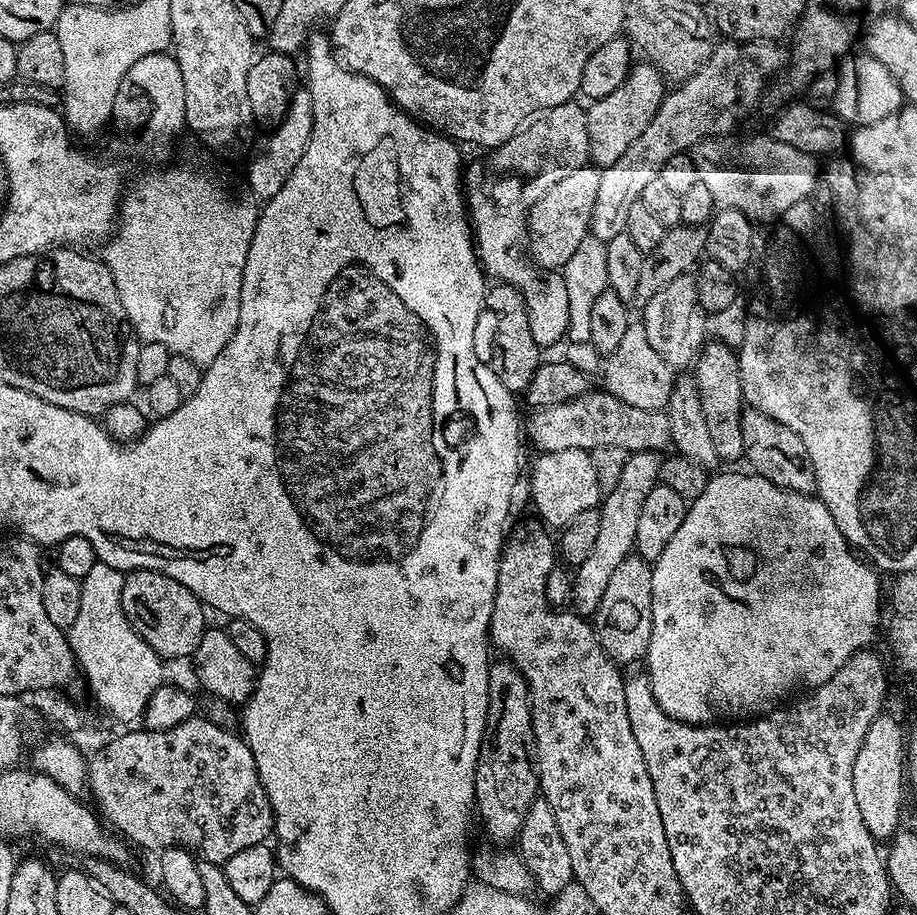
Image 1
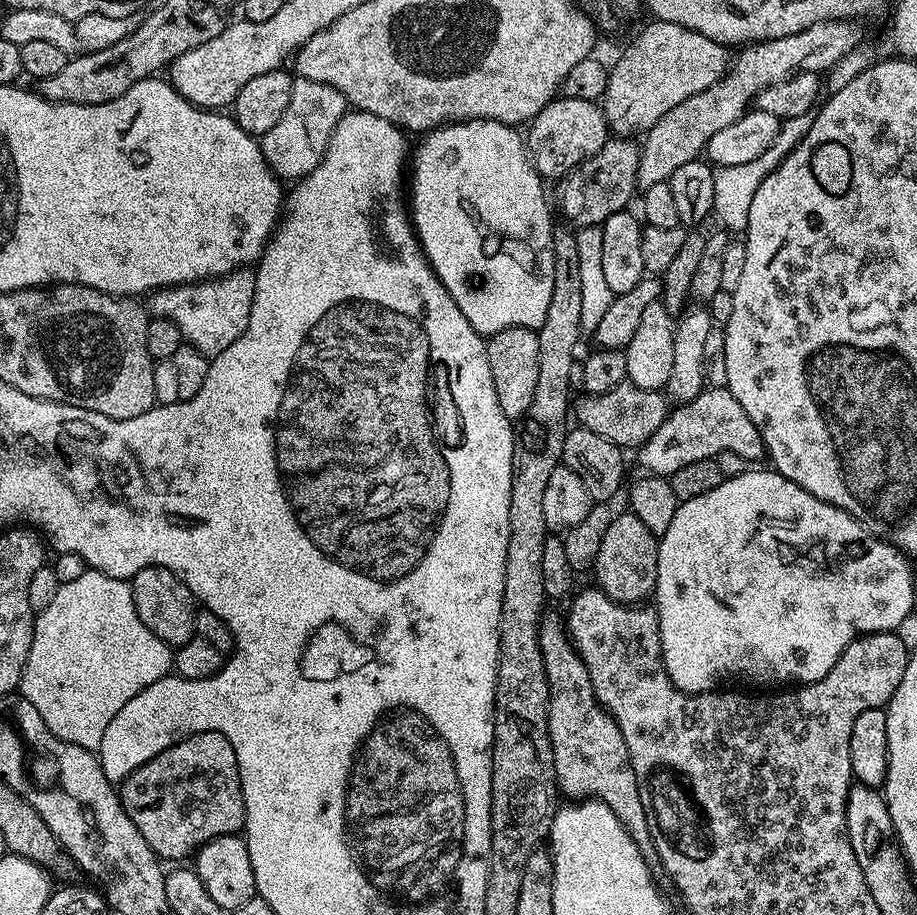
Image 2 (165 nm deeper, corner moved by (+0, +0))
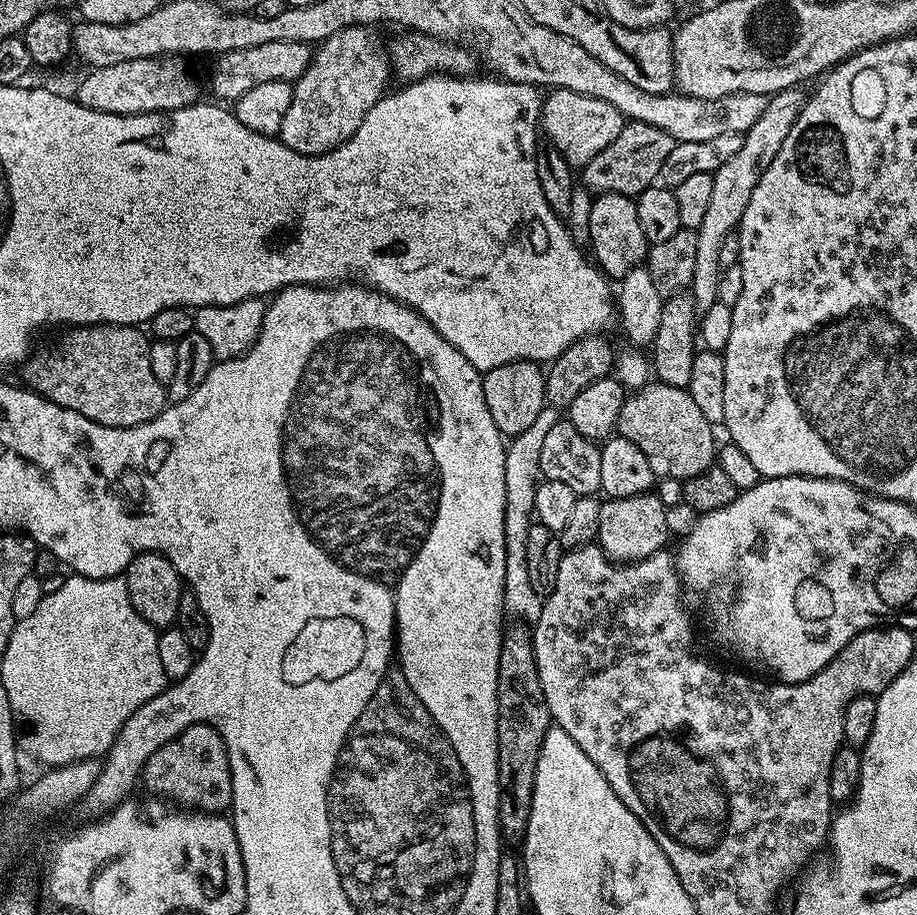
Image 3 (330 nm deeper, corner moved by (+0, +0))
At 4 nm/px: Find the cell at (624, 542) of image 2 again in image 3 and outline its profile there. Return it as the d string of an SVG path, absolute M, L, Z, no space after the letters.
M655 491L634 494L630 498L608 498L598 510L596 540L604 555L621 564L645 560L661 551L668 540L668 512Z

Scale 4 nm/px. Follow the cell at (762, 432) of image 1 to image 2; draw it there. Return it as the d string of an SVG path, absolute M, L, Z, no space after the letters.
M727 386L722 388L705 387L698 398L677 403L669 411L668 417L650 434L650 438L638 450L640 464L645 473L670 478L674 470L682 470L689 462L702 462L715 458L723 452L733 452L744 459L764 460L764 439L750 422L750 414L742 410L742 402L730 394Z

